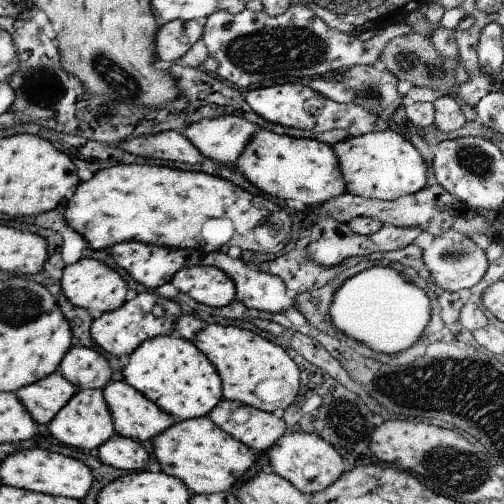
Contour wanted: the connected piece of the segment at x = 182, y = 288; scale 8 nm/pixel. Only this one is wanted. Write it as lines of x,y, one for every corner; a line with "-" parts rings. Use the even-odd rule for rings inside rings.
208,265
186,267
174,276
172,283
179,292
188,294
192,300
222,308
236,299
234,281
219,268

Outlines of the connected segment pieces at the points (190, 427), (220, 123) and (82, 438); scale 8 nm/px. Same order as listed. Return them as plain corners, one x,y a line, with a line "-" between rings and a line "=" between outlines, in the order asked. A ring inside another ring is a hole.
208,415
178,421
152,440
160,468
179,478
194,494
219,493
230,490
252,466
254,454
245,443
223,431
=
224,115
215,119
202,119
182,129
181,133
205,158
228,164
240,158
257,128
244,117
=
80,389
76,397
69,400
57,416
46,426
47,434
56,438
60,444
90,452
116,436
113,415
109,410
109,405
105,401
104,390
102,389

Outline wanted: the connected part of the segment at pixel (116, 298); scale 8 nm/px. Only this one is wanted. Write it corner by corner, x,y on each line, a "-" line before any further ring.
82,257
78,262
66,265
60,280
64,296
75,306
84,310
100,310
102,313
112,312
125,304
126,282
116,270
108,268
102,261

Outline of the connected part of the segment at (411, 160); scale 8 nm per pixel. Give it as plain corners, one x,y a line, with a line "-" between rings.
390,129
357,137
348,136
332,147
350,194
391,201
402,195
411,195
428,185
427,168
418,151
410,140

